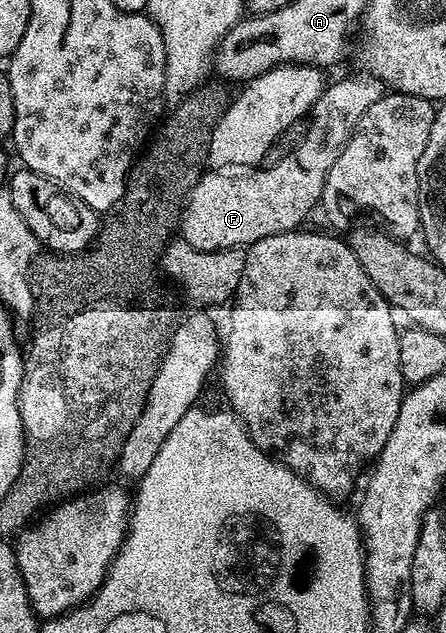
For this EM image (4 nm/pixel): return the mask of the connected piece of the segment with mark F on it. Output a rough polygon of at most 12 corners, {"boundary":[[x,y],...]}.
{"boundary":[[376,76],[328,83],[276,164],[200,176],[181,238],[197,250],[296,231],[365,110]]}

